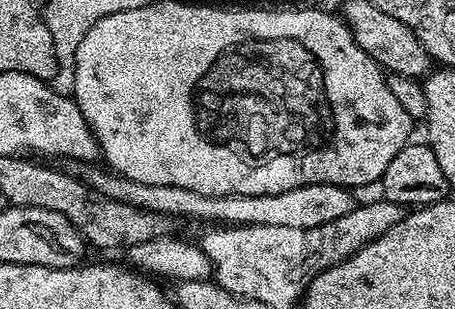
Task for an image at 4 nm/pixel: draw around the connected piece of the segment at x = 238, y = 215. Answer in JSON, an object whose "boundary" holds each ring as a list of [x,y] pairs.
{"boundary":[[[91,170],[85,174],[85,181],[97,192],[158,214],[168,214],[174,219],[197,218],[203,224],[226,224],[228,226],[276,226],[277,228],[317,228],[345,216],[357,205],[352,191],[345,186],[333,184],[309,184],[293,188],[289,192],[277,192],[265,196],[201,196],[199,192],[189,192],[187,188],[173,188],[171,184],[137,184],[137,180],[122,178],[120,174],[106,172],[98,174]]]}

